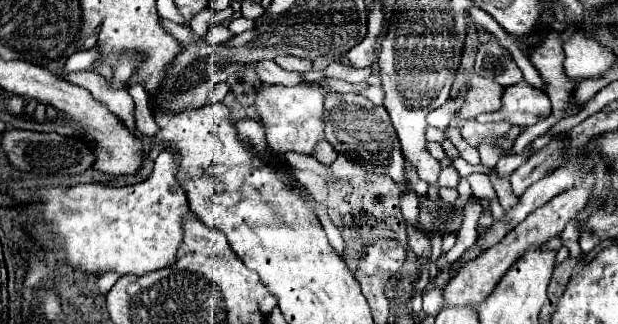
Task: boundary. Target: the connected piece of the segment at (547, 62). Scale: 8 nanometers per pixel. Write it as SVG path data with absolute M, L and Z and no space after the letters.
M556 33L546 35L538 47L528 51L528 59L540 71L540 77L546 81L546 93L552 103L552 115L528 127L528 133L534 133L534 137L548 131L562 117L568 117L582 109L572 101L572 91L576 87L576 81L566 77L564 67L562 67L562 55L564 55L562 37Z

